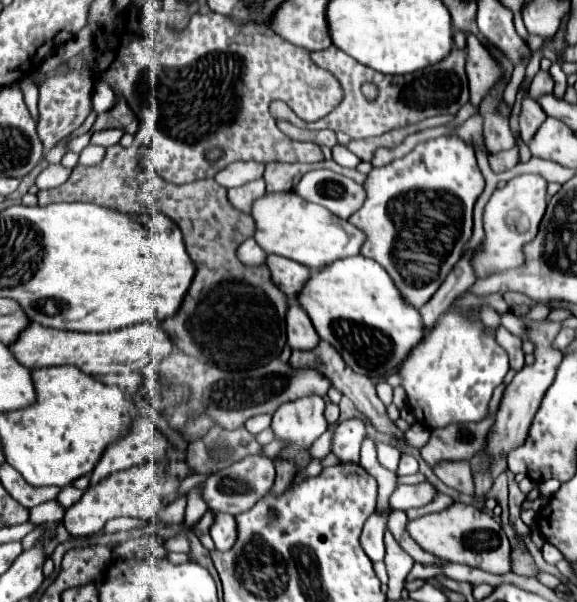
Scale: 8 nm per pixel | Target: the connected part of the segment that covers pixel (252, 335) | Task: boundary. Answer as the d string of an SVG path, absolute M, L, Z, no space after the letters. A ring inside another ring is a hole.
M135 137L131 146L137 147L140 156L147 158L145 162L149 167L142 165L134 155L126 155L124 147L112 145L106 149L102 163L94 167L76 165L64 185L38 191L38 205L86 201L98 203L100 207L114 207L130 215L162 211L180 227L186 251L196 267L194 281L180 309L162 323L162 329L174 339L174 347L202 363L226 371L248 371L250 367L270 363L286 345L288 299L272 283L268 267L246 267L236 259L238 245L254 235L254 219L238 211L228 201L228 191L214 179L202 179L184 187L166 183L154 171L153 151L146 145L146 137ZM258 325L260 331L252 331L258 329Z

